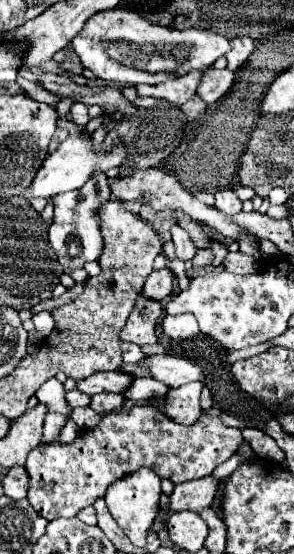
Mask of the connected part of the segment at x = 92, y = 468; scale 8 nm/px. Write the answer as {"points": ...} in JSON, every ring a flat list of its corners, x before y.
{"points":[[134,405,128,411,106,415,94,429,80,431,72,443,36,447,26,461,30,477,28,501,46,521,76,517,80,509,90,507,96,499,104,497,112,481,126,477,140,467,148,467,158,477,178,485,210,475,238,451,242,441,240,429,224,425,220,417,202,415,196,425,186,427,164,413,156,413,152,407]]}

